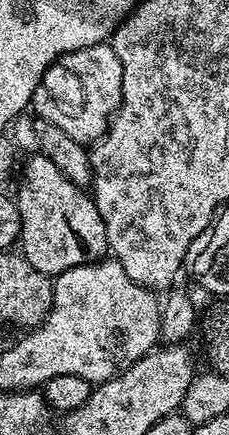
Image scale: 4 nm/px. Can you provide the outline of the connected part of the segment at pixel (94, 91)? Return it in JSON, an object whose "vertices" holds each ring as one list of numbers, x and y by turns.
{"vertices":[[98,42,95,46,81,48,72,54,64,54,58,62,54,62,41,76,31,98,34,113,40,118,49,120,49,124,57,124,73,140,84,144,98,143,111,127,111,120,119,113,119,105,123,103,123,73,121,60,117,60,117,52,107,42]]}

